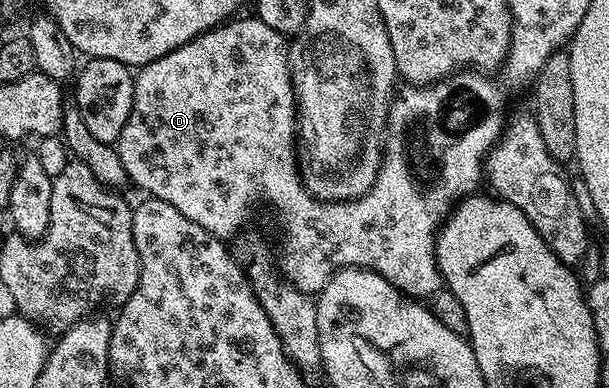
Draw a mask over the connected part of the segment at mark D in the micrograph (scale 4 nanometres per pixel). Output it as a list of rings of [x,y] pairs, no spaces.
[[[233,18],[224,24],[217,25],[216,28],[210,28],[208,32],[199,34],[191,42],[187,42],[183,46],[179,46],[175,50],[171,50],[171,54],[163,54],[163,58],[155,58],[155,62],[150,64],[142,64],[140,68],[136,69],[133,78],[133,105],[131,106],[131,114],[127,118],[127,124],[123,126],[123,132],[119,134],[119,138],[116,142],[116,150],[119,154],[119,158],[123,162],[123,170],[125,171],[128,183],[134,184],[137,188],[142,188],[145,194],[148,194],[152,199],[162,200],[163,202],[171,202],[171,206],[175,206],[175,210],[179,210],[179,214],[184,214],[187,218],[191,218],[191,222],[199,222],[199,226],[203,226],[203,230],[207,230],[212,236],[217,237],[219,240],[226,242],[232,241],[231,238],[244,226],[249,220],[249,215],[253,212],[253,207],[256,206],[260,200],[269,200],[271,207],[277,211],[277,220],[281,223],[281,232],[285,235],[285,241],[281,244],[281,252],[279,248],[279,271],[286,281],[292,287],[298,288],[300,292],[308,292],[310,294],[316,294],[320,292],[321,288],[325,283],[331,279],[334,272],[339,268],[366,268],[371,270],[375,274],[379,274],[383,278],[387,278],[387,282],[391,282],[391,286],[395,286],[400,292],[405,293],[407,296],[414,298],[432,298],[434,294],[442,291],[443,281],[441,278],[441,271],[437,268],[437,233],[442,224],[445,222],[446,216],[449,215],[451,209],[466,196],[474,195],[478,191],[477,188],[480,184],[483,184],[483,173],[485,170],[485,157],[489,155],[489,151],[497,145],[497,139],[501,137],[502,132],[507,127],[507,111],[505,112],[505,96],[497,89],[497,84],[493,80],[488,80],[486,73],[481,70],[457,70],[454,71],[452,76],[445,77],[444,80],[436,80],[434,84],[428,86],[405,86],[405,89],[398,91],[394,95],[393,101],[389,103],[389,122],[387,125],[387,131],[385,134],[385,143],[383,145],[383,159],[381,162],[381,169],[379,174],[375,178],[375,182],[366,190],[362,196],[355,197],[354,200],[317,200],[312,196],[305,188],[305,184],[301,180],[301,174],[299,171],[299,165],[297,162],[297,106],[293,99],[293,83],[289,77],[289,44],[287,43],[286,37],[282,36],[280,32],[271,30],[271,26],[267,26],[267,22],[256,18],[250,18],[250,20],[237,20],[241,18]]]

